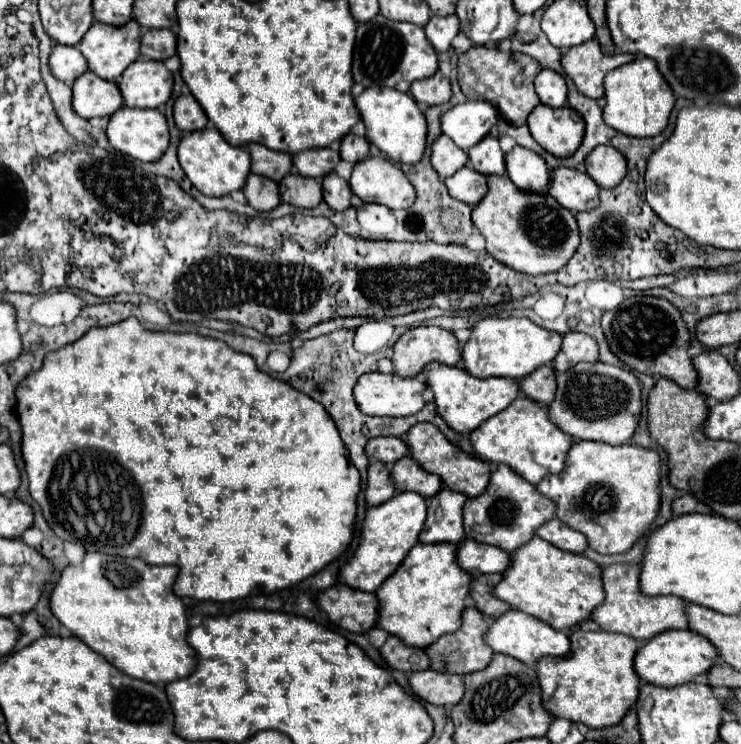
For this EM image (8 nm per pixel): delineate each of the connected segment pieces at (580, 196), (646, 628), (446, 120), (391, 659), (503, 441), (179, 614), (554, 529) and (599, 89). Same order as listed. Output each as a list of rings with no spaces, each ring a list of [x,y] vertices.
[[[555,168],[551,170],[549,194],[571,212],[589,212],[599,206],[597,182],[577,168]]]
[[[611,564],[601,572],[605,600],[589,616],[605,632],[617,632],[635,638],[637,642],[647,642],[653,636],[673,630],[687,628],[687,616],[683,616],[683,600],[673,600],[673,596],[639,596],[639,564]]]
[[[467,100],[441,116],[441,130],[463,150],[483,140],[497,124],[499,112],[487,100]]]
[[[389,636],[387,642],[379,648],[381,658],[389,668],[401,672],[419,672],[429,668],[429,660],[421,648],[407,648],[399,638]]]
[[[519,396],[513,404],[509,404],[507,410],[499,412],[497,416],[485,420],[479,428],[471,432],[471,446],[473,456],[483,462],[495,462],[495,464],[507,464],[511,470],[517,472],[517,476],[523,476],[529,484],[539,484],[543,476],[561,472],[563,460],[567,448],[571,448],[573,440],[565,432],[559,432],[547,420],[547,410],[539,408],[539,404],[527,400],[525,396]]]
[[[87,552],[79,564],[63,568],[49,606],[73,636],[105,656],[119,672],[153,684],[169,684],[191,674],[195,666],[195,654],[185,640],[189,630],[185,606],[173,594],[177,574],[175,566],[149,566],[139,558]]]
[[[551,518],[543,526],[539,526],[535,530],[535,536],[547,540],[549,544],[553,544],[561,550],[575,552],[575,554],[581,554],[583,548],[587,548],[587,540],[583,540],[581,532],[567,528],[567,524],[559,524],[559,520],[555,520],[555,518]]]
[[[595,38],[569,48],[563,54],[563,68],[575,82],[575,86],[591,98],[603,96],[603,78],[607,72],[633,62],[635,54],[613,54],[607,56],[601,52],[601,46]]]

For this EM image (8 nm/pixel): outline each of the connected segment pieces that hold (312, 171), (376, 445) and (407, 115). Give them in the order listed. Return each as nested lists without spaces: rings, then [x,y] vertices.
[[[319,148],[313,152],[299,152],[293,156],[295,172],[307,178],[325,178],[327,174],[335,172],[335,166],[341,162],[337,150]]]
[[[381,436],[381,438],[371,438],[365,446],[365,452],[367,456],[375,454],[375,458],[381,460],[383,464],[393,464],[407,454],[407,444],[393,436],[387,436],[387,438]]]
[[[373,86],[367,88],[361,96],[357,96],[355,104],[367,128],[367,140],[371,140],[371,144],[375,144],[383,154],[387,154],[395,162],[405,162],[405,164],[415,164],[423,158],[427,142],[427,122],[425,114],[419,110],[411,94],[393,88]]]

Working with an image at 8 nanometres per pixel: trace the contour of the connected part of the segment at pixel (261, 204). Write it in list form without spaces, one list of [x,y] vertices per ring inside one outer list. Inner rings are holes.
[[[251,174],[247,178],[247,184],[245,184],[243,192],[247,196],[247,202],[259,212],[273,210],[281,204],[279,184],[273,182],[273,180],[267,180],[265,176],[259,176],[259,174]]]

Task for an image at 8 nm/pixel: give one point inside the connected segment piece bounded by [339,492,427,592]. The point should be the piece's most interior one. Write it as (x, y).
(390, 530)

